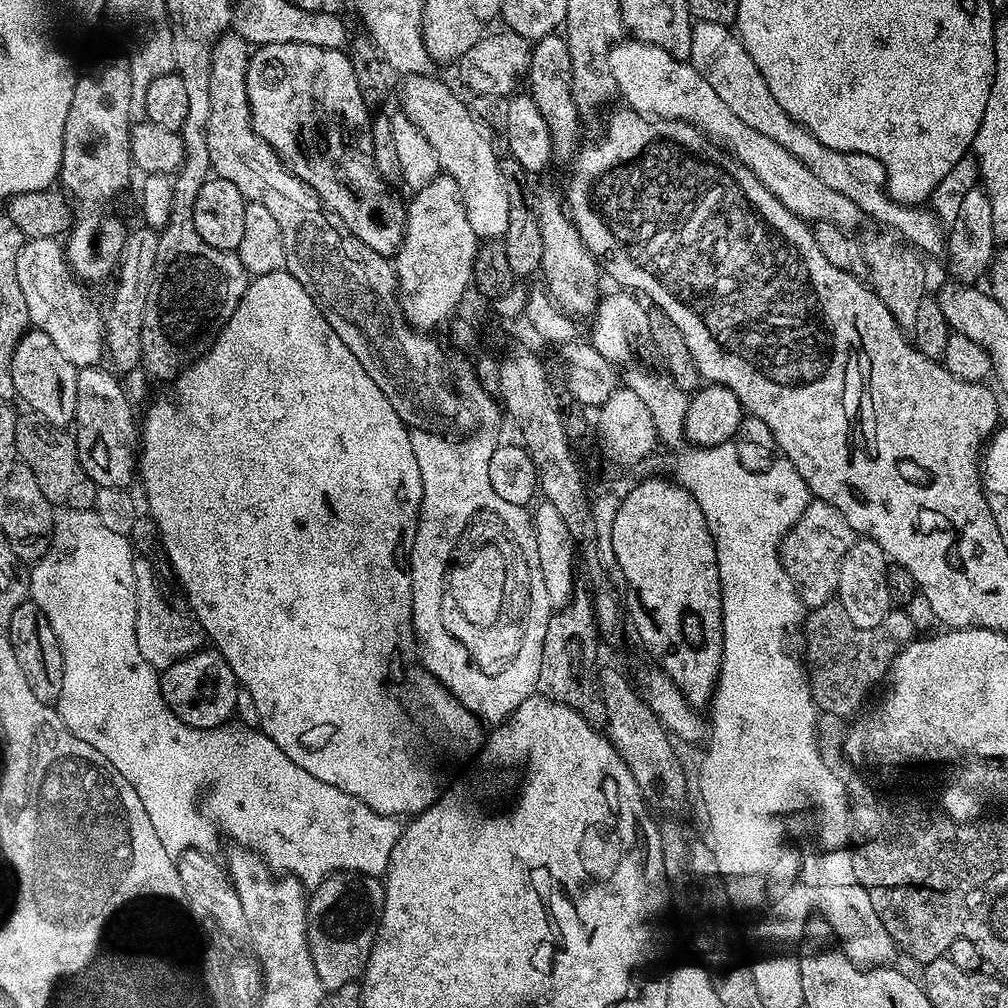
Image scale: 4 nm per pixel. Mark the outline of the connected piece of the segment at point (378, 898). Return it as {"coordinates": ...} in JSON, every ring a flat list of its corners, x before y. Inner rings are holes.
{"coordinates":[[334,872,327,876,318,887,311,889,307,897,306,942,314,964,314,974,324,989,355,984,363,977,364,967,370,958,372,943,380,925,384,905,384,886,381,877,363,876,361,872]]}

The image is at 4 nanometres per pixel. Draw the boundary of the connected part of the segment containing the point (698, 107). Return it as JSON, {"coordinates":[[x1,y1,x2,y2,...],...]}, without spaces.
{"coordinates":[[624,38,612,45,608,55,610,70,614,74,617,93,624,96,623,103,642,116,658,120,685,120,704,133,718,148,736,157,736,160,754,178,786,206,793,214,805,222,830,222,845,230,856,230,862,221,862,213,846,194,830,190,826,182,814,178,802,162,790,155,776,142,770,142,764,134,750,130,736,114,710,90,710,82,698,74,698,70,688,60,679,60,666,50,653,44,643,44,635,38]]}

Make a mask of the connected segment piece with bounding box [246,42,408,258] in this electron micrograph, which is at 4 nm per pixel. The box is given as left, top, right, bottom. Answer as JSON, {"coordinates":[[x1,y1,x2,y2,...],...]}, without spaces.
{"coordinates":[[298,42,259,45,248,58,246,92,248,94,248,101,250,102,250,110,252,111,252,128,258,134,258,138,262,138,266,141,266,143,276,151,278,158,283,160,284,165,286,165,302,183,311,186,316,196,331,212,338,214,338,218,342,218,342,222,350,230,352,236,359,238,363,244,370,246,370,250,374,250,378,254,389,258,395,257,396,251,400,248,400,244,404,240,404,223,406,222,408,213,406,211,405,201,403,199,400,201,399,198,392,193,395,191,380,177,378,170,374,166,374,158,372,157,373,117,370,115,368,104,362,98,362,90,358,90,358,81,354,79,354,66,352,65,351,55,349,55,347,51,339,48,306,46]]}

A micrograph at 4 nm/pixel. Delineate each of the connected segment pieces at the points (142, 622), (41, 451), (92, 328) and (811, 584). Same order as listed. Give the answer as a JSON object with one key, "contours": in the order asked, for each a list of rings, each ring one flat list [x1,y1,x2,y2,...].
{"contours":[[[137,555,134,559,134,586,138,650,142,650,142,658,146,658,146,662,150,662,152,668,157,670,169,668,184,656,188,656,191,652,199,652,205,647,204,627,187,611,179,612,164,601,164,596,160,593,161,585,156,579,154,570,148,559,142,555]],[[21,415,16,421,16,454,19,463,28,468,30,474,34,474,42,494,46,494,46,498,57,509,91,509,97,486,86,474,78,458,73,433,63,428,55,428,53,424,48,424,35,415,27,415]],[[56,238,25,239,18,254,18,286,26,298,31,327,45,332,58,351,77,369,100,364,105,355,104,312,88,297,89,289,72,273,61,241]],[[809,499,806,510,794,522,794,526,784,533,780,549,780,561,790,574,790,582,794,582,796,592,805,609,820,608,826,601,836,596,838,586,838,570,846,550,850,550,854,539,852,528,825,500]]]}

